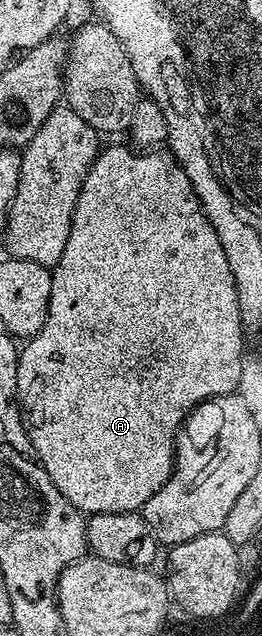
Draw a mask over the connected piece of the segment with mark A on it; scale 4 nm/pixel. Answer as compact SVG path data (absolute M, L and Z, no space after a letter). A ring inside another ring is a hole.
M112 145L97 152L96 162L90 167L80 188L70 239L66 239L66 251L62 251L62 259L51 266L52 286L46 323L42 323L42 331L27 338L25 345L28 346L19 350L20 362L16 368L16 392L32 452L46 475L50 475L54 487L58 487L68 502L85 515L143 510L144 504L164 486L166 479L170 479L174 442L184 418L211 397L236 393L243 379L243 363L246 360L245 326L240 319L240 300L234 275L230 271L230 263L226 263L226 251L222 251L222 243L210 219L204 214L186 171L171 152L137 151L125 145Z

